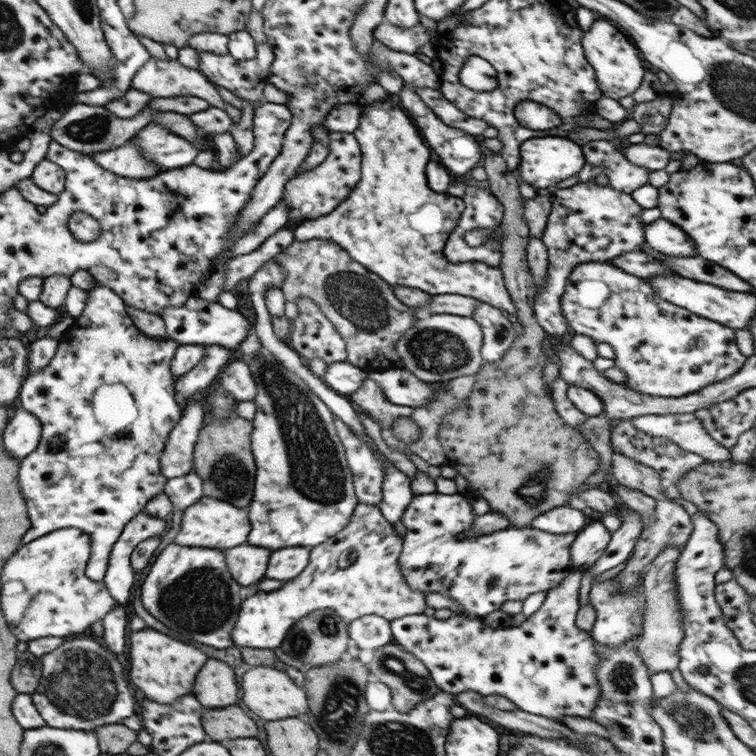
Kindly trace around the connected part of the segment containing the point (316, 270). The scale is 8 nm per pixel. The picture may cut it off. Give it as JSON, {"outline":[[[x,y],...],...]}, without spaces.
{"outline":[[[295,240],[290,247],[276,256],[276,262],[284,267],[284,283],[281,290],[286,300],[296,302],[301,296],[311,298],[345,340],[347,361],[350,364],[364,369],[367,373],[404,368],[402,357],[396,350],[396,343],[409,328],[414,326],[418,318],[414,316],[414,309],[405,306],[395,295],[394,288],[390,284],[353,260],[338,244],[330,243],[328,240]]]}

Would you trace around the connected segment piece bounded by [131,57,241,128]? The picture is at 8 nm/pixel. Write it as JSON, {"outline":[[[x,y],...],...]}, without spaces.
{"outline":[[[150,57],[134,75],[131,88],[149,94],[152,100],[177,96],[198,97],[207,100],[211,106],[224,109],[233,118],[232,128],[235,128],[240,120],[241,110],[226,103],[218,94],[218,87],[214,83],[211,83],[198,69],[188,68],[177,59],[162,60],[157,57]]]}

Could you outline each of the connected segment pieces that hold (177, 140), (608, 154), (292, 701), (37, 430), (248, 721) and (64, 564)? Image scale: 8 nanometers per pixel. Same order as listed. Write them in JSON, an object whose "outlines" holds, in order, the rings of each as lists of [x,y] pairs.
{"outlines":[[[[153,121],[139,130],[134,140],[160,172],[188,166],[197,154],[205,152],[196,143]]],[[[595,140],[581,147],[585,161],[592,166],[602,168],[602,173],[609,180],[609,186],[614,190],[631,194],[648,182],[650,170],[626,160],[615,140]]],[[[256,666],[248,670],[242,680],[242,692],[244,692],[242,696],[244,704],[248,704],[248,708],[258,716],[262,716],[264,720],[299,717],[309,710],[305,689],[294,684],[288,678],[288,674],[270,666]]],[[[17,406],[10,428],[6,428],[6,448],[20,460],[36,450],[41,439],[43,424],[31,412]]],[[[206,708],[202,712],[202,726],[212,740],[232,740],[232,738],[252,738],[258,734],[258,726],[252,718],[244,714],[242,708]]],[[[62,528],[26,544],[26,548],[22,548],[22,552],[6,564],[6,576],[2,576],[2,608],[6,608],[6,616],[10,616],[14,632],[18,632],[18,640],[82,634],[118,605],[103,581],[94,581],[87,576],[86,568],[91,555],[92,537],[89,534],[78,528]]]]}

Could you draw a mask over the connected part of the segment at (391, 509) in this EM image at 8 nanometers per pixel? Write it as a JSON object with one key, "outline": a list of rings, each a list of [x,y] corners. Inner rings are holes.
{"outline":[[[390,461],[385,464],[385,475],[382,483],[382,500],[378,504],[386,520],[394,526],[401,520],[406,507],[414,496],[411,479],[395,467]]]}

